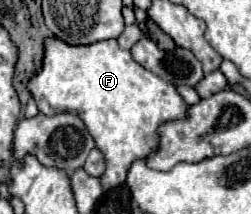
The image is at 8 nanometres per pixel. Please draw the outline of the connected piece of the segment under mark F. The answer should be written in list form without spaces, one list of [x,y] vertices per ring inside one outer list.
[[[56,37],[46,39],[42,71],[30,79],[28,89],[40,113],[54,115],[66,111],[86,123],[96,147],[106,157],[106,171],[100,177],[106,191],[122,185],[128,167],[158,145],[160,125],[184,119],[188,113],[188,105],[176,87],[136,63],[130,51],[120,49],[114,39],[80,47],[66,45]]]

